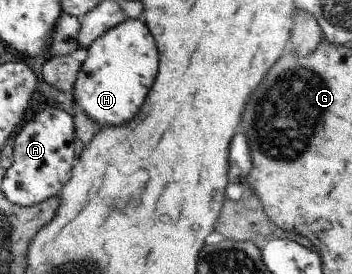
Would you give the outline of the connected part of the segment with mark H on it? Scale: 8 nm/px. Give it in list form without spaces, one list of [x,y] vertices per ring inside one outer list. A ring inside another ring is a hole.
[[[127,18],[92,41],[87,49],[87,58],[83,61],[77,74],[73,91],[75,99],[81,105],[82,111],[87,113],[87,117],[103,127],[107,127],[107,125],[117,127],[117,125],[129,123],[139,113],[139,109],[145,103],[145,97],[155,81],[159,51],[157,51],[153,35],[149,33],[145,23],[141,23],[141,21],[143,19]]]

